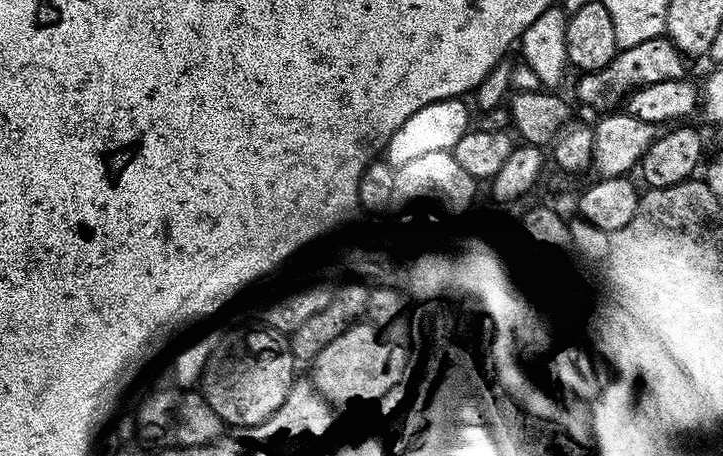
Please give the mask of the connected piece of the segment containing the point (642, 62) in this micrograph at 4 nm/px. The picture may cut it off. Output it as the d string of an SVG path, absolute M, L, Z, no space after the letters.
M667 35L655 36L646 42L638 42L638 46L620 48L615 58L602 70L583 73L579 77L581 80L576 84L576 96L582 103L589 104L592 108L608 110L615 105L612 103L620 95L623 97L643 84L685 79L684 63L686 63L684 53L668 39Z

